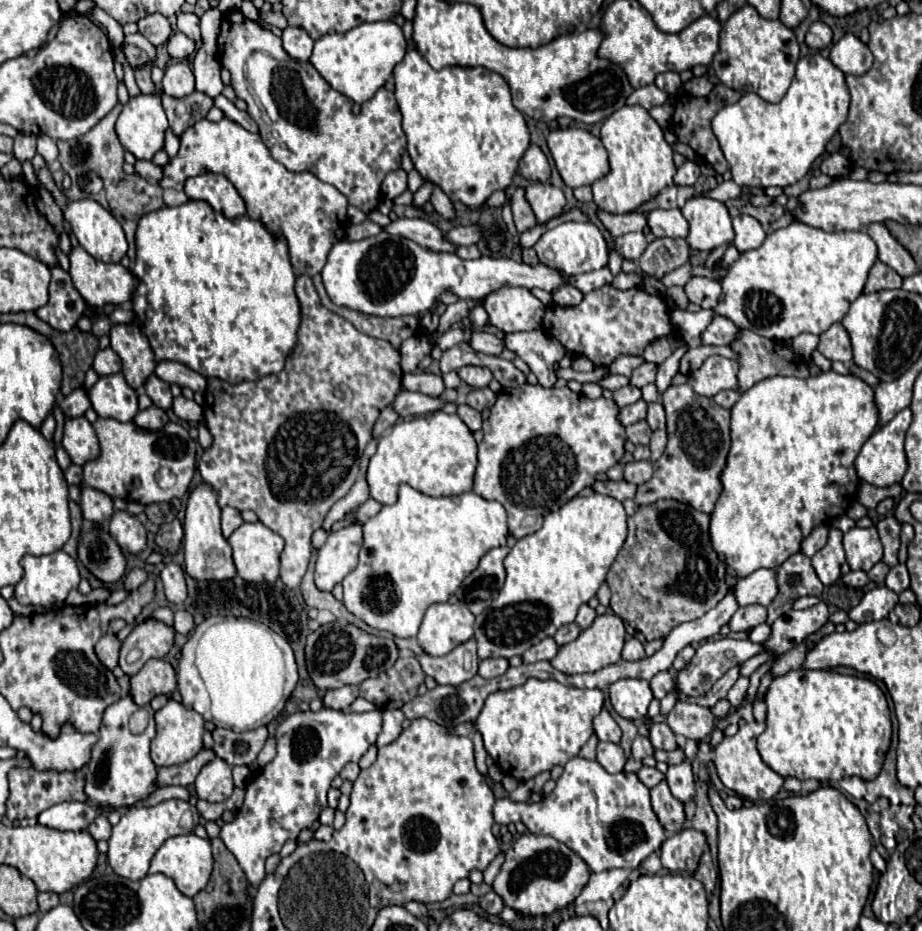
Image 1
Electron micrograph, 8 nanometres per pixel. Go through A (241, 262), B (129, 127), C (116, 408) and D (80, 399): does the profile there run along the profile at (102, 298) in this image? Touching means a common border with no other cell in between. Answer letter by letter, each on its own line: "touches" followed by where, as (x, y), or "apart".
A: touches (136, 284)
B: apart
C: apart
D: apart

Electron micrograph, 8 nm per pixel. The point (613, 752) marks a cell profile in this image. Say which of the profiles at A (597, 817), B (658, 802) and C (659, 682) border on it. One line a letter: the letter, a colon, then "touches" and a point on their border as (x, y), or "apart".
A: touches (605, 769)
B: apart
C: apart

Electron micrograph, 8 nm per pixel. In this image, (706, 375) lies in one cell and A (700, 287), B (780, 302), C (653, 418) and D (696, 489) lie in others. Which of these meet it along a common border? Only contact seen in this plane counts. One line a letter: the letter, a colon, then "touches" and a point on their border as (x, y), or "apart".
A: apart
B: apart
C: apart
D: touches (698, 393)

